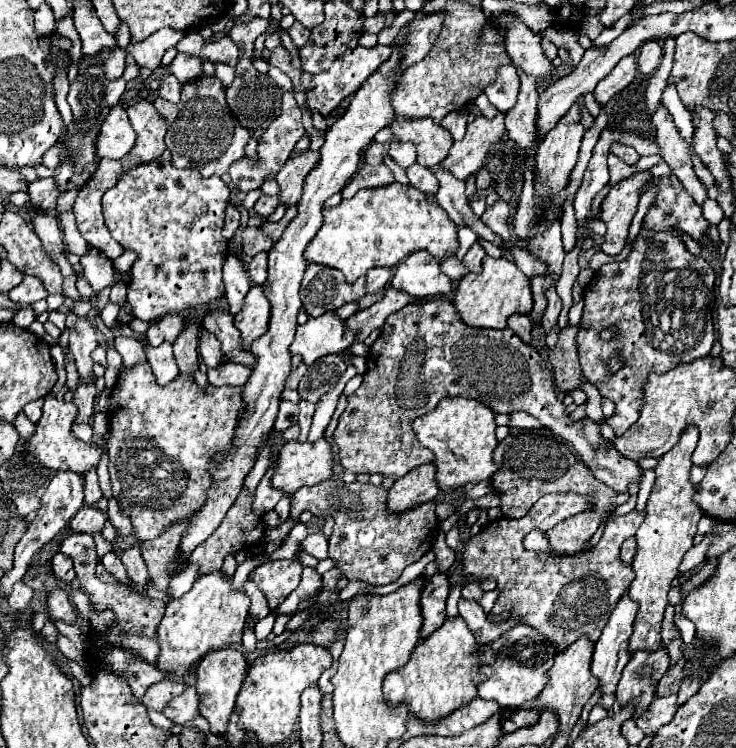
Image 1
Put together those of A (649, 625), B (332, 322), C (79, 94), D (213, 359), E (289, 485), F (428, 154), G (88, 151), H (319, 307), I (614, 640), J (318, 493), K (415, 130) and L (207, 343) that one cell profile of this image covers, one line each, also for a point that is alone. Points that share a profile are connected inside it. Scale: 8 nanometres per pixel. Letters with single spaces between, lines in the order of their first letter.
A
B
C G
D L
E
F K
H
I
J

